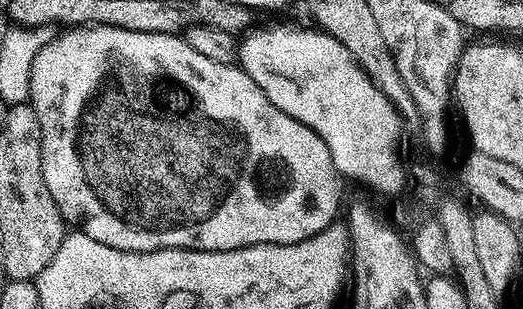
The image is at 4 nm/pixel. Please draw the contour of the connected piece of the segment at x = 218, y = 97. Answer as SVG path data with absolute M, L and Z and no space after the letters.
M74 27L65 30L50 40L35 57L29 91L32 108L38 113L40 128L42 129L42 171L46 177L46 187L50 189L50 197L54 197L65 224L69 228L78 229L79 234L86 237L94 237L94 241L102 241L102 245L110 245L119 251L161 251L167 247L185 247L187 251L233 251L234 249L266 245L267 243L270 245L290 245L298 241L306 241L310 237L322 233L322 229L326 229L330 224L337 222L339 215L336 214L339 211L341 214L342 203L340 207L340 198L344 195L343 185L345 186L345 184L342 182L340 170L334 165L334 157L330 157L330 149L326 149L326 141L322 141L322 137L318 137L318 133L314 133L314 129L310 129L306 125L294 121L294 117L282 113L282 109L278 109L278 105L274 105L274 101L270 101L270 97L266 97L266 93L262 93L262 89L258 89L258 85L254 85L254 81L239 65L210 61L210 57L202 57L202 53L190 49L190 45L186 45L186 41L180 35L130 33L130 29L114 29L113 27Z

